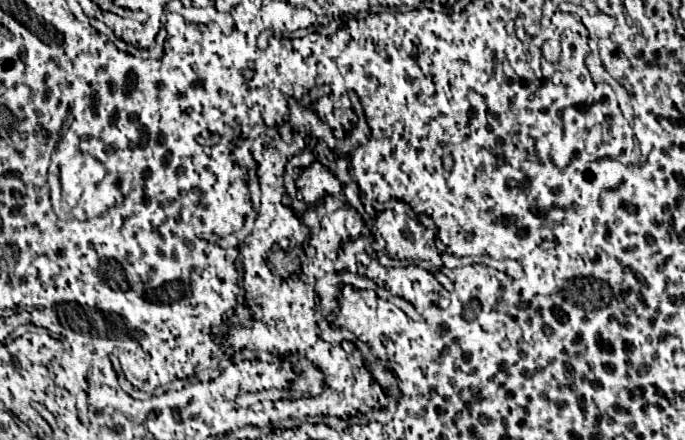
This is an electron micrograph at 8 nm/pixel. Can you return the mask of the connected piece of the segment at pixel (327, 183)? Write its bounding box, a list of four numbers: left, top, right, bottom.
[296,161,343,204]

